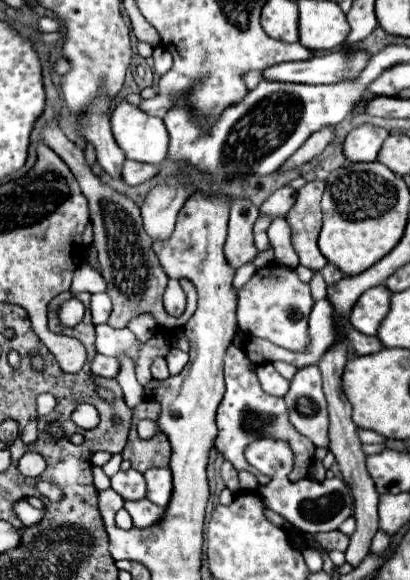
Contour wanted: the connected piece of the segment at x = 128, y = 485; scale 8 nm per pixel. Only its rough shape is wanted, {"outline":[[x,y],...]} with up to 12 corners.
{"outline":[[137,470],[117,472],[111,488],[125,500],[145,496],[145,478]]}

